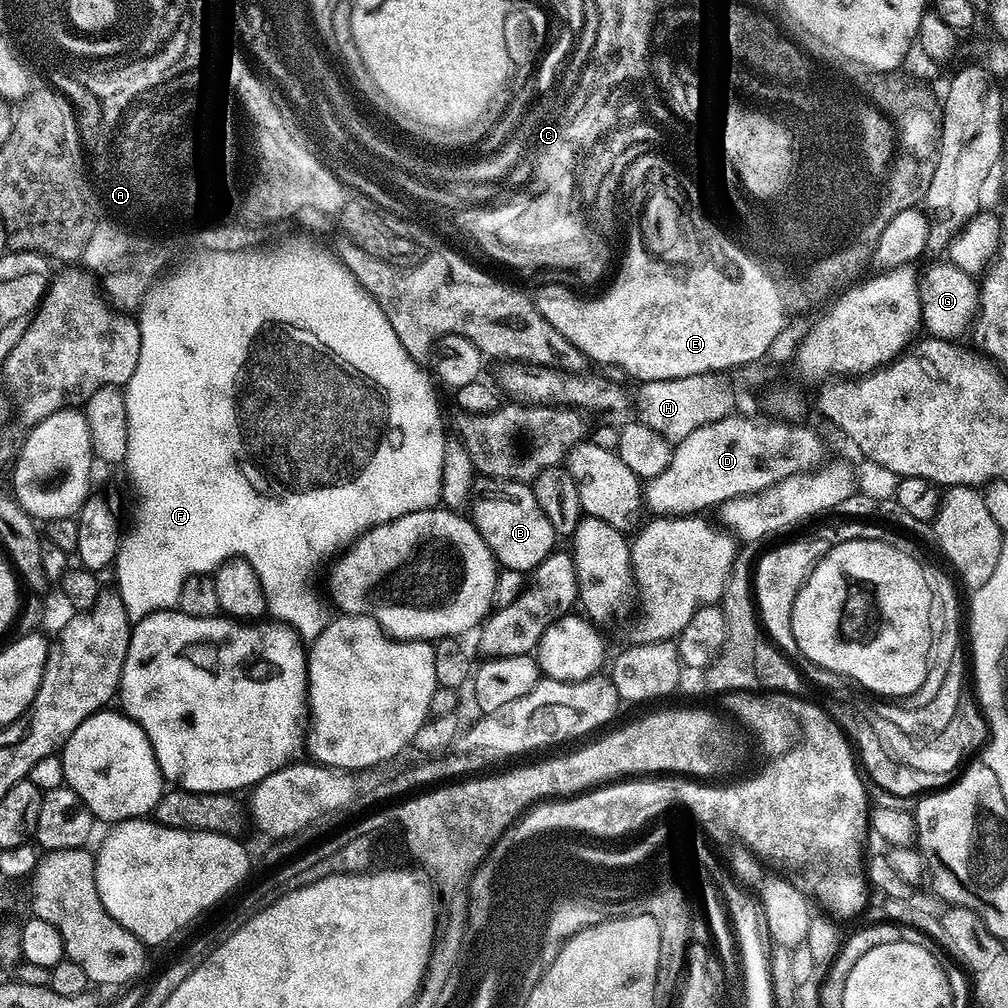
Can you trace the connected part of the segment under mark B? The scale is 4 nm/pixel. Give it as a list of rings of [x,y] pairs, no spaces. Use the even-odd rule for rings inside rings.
[[[481,475],[479,478],[473,479],[471,495],[471,524],[478,530],[478,534],[482,534],[486,546],[491,550],[492,557],[496,559],[496,563],[501,569],[531,574],[557,547],[558,537],[554,526],[550,526],[550,518],[546,518],[546,514],[542,514],[542,508],[538,506],[532,489],[527,483],[521,483],[518,480],[497,480],[494,477]]]

